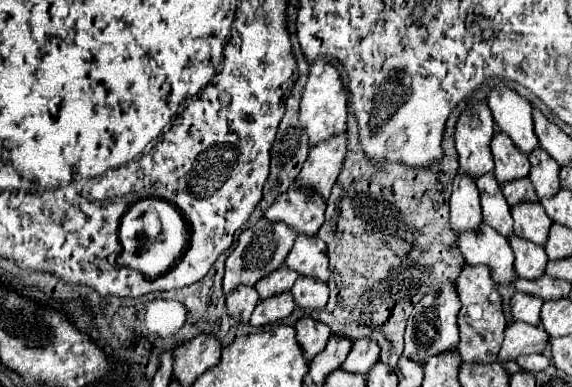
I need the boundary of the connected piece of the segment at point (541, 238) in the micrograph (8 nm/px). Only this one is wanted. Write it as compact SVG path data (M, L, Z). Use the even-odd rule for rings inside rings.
M519 204L517 208L511 208L511 216L515 220L515 236L545 246L553 222L541 204Z

